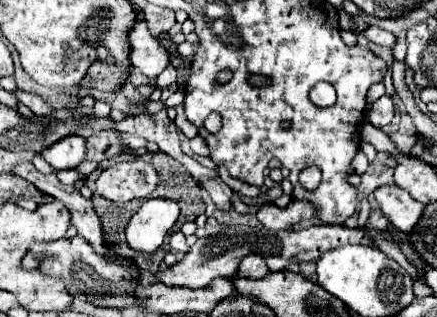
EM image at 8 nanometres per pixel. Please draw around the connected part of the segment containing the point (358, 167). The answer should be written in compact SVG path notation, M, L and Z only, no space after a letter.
M359 148L357 154L355 154L355 158L353 158L353 162L351 162L351 172L363 174L363 172L367 170L367 164L369 164L369 160L367 160L367 156L363 154L363 150Z

